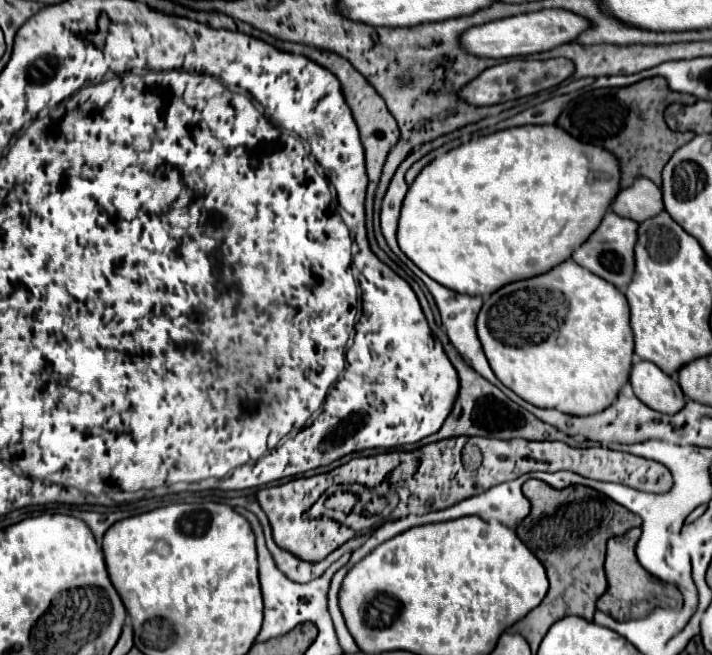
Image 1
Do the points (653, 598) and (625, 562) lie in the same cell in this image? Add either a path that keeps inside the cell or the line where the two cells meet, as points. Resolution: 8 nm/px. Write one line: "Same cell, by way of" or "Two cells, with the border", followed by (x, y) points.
Same cell, by way of (636, 581)

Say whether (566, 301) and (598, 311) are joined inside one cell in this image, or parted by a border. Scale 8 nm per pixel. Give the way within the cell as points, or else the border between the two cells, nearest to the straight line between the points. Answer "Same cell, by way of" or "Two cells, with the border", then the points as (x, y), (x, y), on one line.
Same cell, by way of (574, 301)

